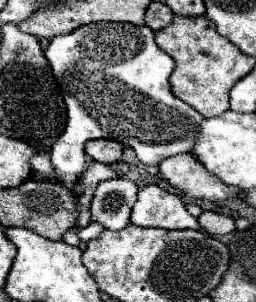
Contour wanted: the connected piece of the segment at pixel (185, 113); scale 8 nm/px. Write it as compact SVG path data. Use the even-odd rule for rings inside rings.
M94 22L80 26L72 34L50 38L44 54L62 88L68 110L66 130L50 148L62 186L72 190L84 172L84 144L88 140L118 140L130 146L144 164L158 164L168 156L192 150L204 116L172 94L168 78L174 70L174 60L156 46L154 32L148 26Z

